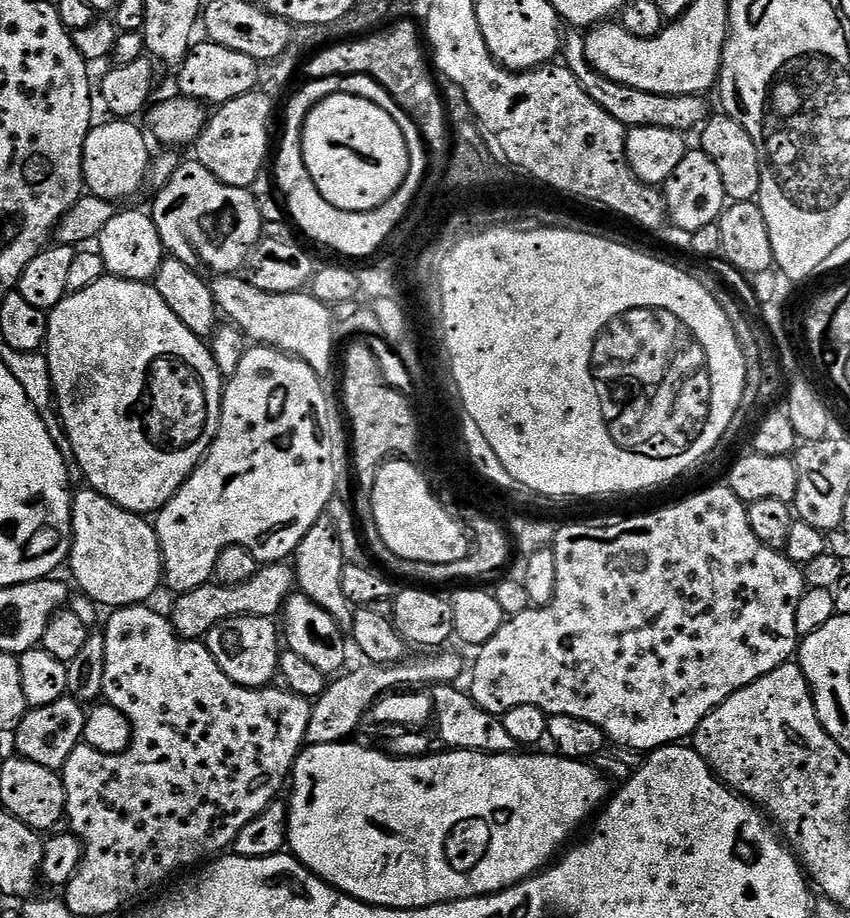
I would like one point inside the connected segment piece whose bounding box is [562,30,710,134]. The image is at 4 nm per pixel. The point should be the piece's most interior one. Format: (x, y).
(634, 108)

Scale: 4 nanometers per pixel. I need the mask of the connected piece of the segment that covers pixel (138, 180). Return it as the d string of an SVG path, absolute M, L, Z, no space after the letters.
M112 118L109 121L109 124L97 123L90 128L81 170L84 172L84 187L91 195L103 200L121 202L127 196L134 195L140 187L145 187L150 167L149 137L145 129L140 129L131 119Z

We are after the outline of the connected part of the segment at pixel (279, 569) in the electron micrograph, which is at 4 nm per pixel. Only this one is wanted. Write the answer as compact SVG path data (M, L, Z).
M287 563L265 564L249 580L241 584L209 582L198 586L197 589L177 595L176 605L170 612L170 619L180 637L199 641L207 637L208 631L214 625L222 623L229 616L275 617L283 609L293 591L294 572Z

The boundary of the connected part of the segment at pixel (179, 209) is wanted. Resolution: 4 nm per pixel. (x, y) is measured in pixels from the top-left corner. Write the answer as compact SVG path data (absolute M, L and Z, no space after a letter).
M185 159L174 170L174 178L155 193L156 201L150 207L167 255L197 270L209 268L212 274L239 273L265 235L264 216L254 193L221 184L196 159Z

